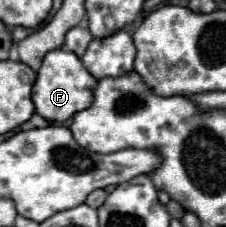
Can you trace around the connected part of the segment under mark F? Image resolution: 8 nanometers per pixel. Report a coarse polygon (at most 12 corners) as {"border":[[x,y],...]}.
{"border":[[74,52],[44,56],[36,112],[66,122],[92,104],[96,84]]}

